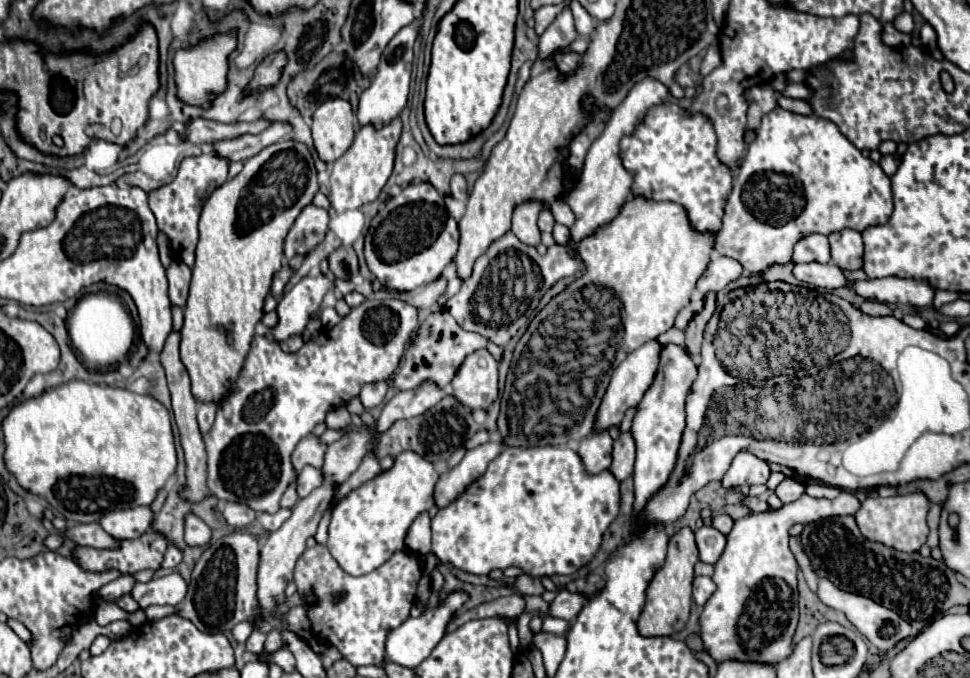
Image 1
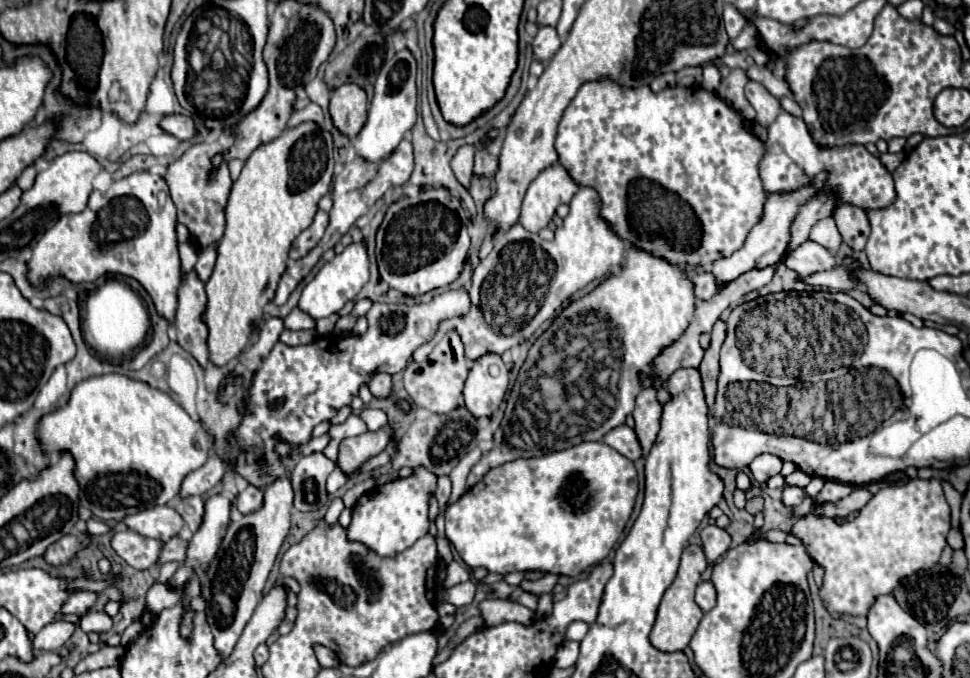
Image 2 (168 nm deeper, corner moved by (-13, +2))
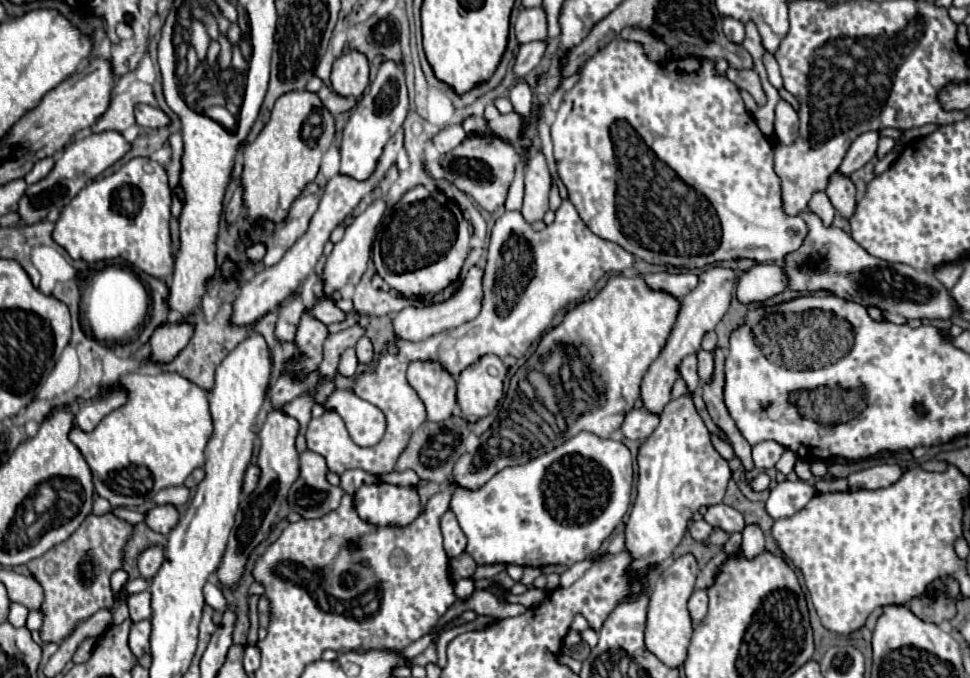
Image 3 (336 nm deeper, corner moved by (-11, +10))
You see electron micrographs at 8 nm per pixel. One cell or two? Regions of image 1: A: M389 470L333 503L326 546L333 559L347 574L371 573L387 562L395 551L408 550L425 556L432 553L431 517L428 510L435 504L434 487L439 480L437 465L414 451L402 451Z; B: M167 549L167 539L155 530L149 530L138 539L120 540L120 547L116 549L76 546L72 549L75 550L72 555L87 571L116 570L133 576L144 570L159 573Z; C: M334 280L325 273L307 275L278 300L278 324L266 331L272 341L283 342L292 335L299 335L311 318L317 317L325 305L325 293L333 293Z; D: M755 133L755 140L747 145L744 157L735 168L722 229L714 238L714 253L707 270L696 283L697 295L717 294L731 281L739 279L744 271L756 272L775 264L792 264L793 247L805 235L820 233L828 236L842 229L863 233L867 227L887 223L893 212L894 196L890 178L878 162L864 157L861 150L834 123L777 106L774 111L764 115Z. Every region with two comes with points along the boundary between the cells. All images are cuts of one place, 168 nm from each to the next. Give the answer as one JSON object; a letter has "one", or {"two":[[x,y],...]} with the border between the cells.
{"A":{"two":[[427,511],[423,510],[409,525],[403,541],[405,548]]},"B":"one","C":"one","D":{"two":[[714,253],[731,256],[744,270]]}}

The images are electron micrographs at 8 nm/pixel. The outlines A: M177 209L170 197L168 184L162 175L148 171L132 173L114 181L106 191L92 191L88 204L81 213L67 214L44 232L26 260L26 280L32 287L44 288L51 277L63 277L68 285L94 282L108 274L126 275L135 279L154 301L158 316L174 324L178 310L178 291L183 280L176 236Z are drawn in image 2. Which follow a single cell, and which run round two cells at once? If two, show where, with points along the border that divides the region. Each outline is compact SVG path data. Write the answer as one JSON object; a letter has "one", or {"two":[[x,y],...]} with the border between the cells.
{"A":"one"}

